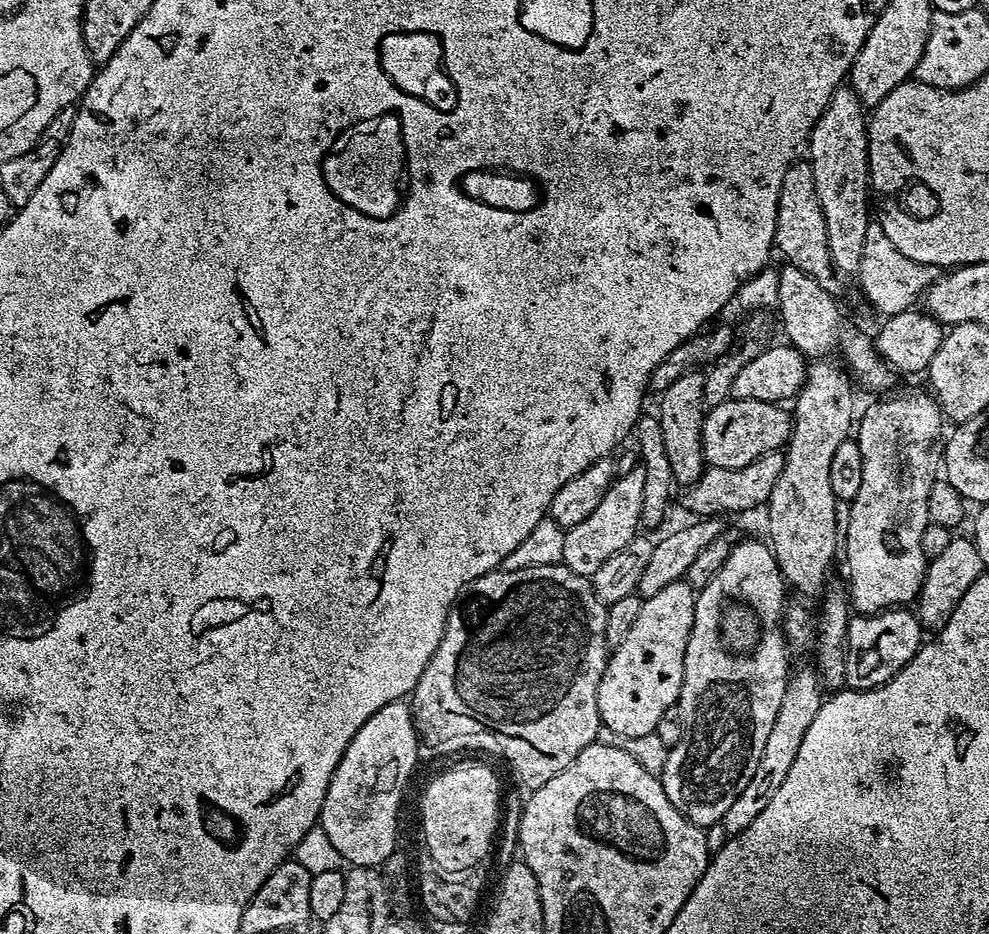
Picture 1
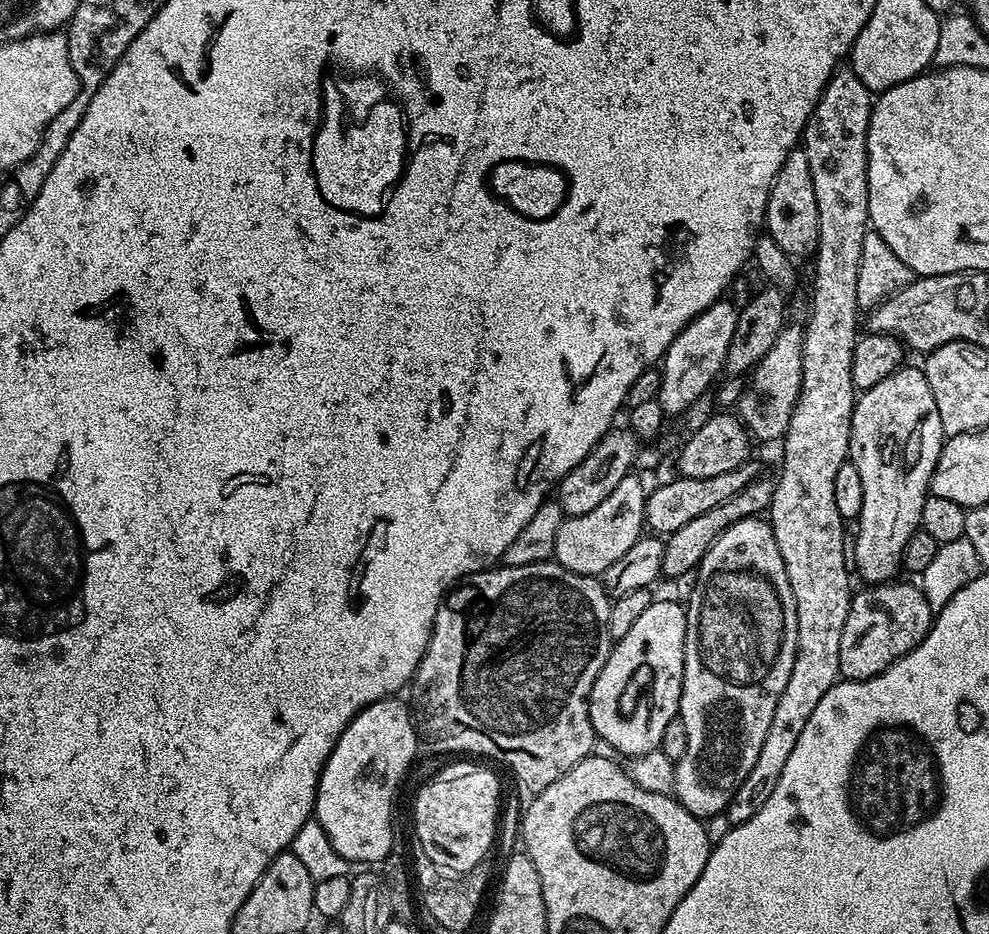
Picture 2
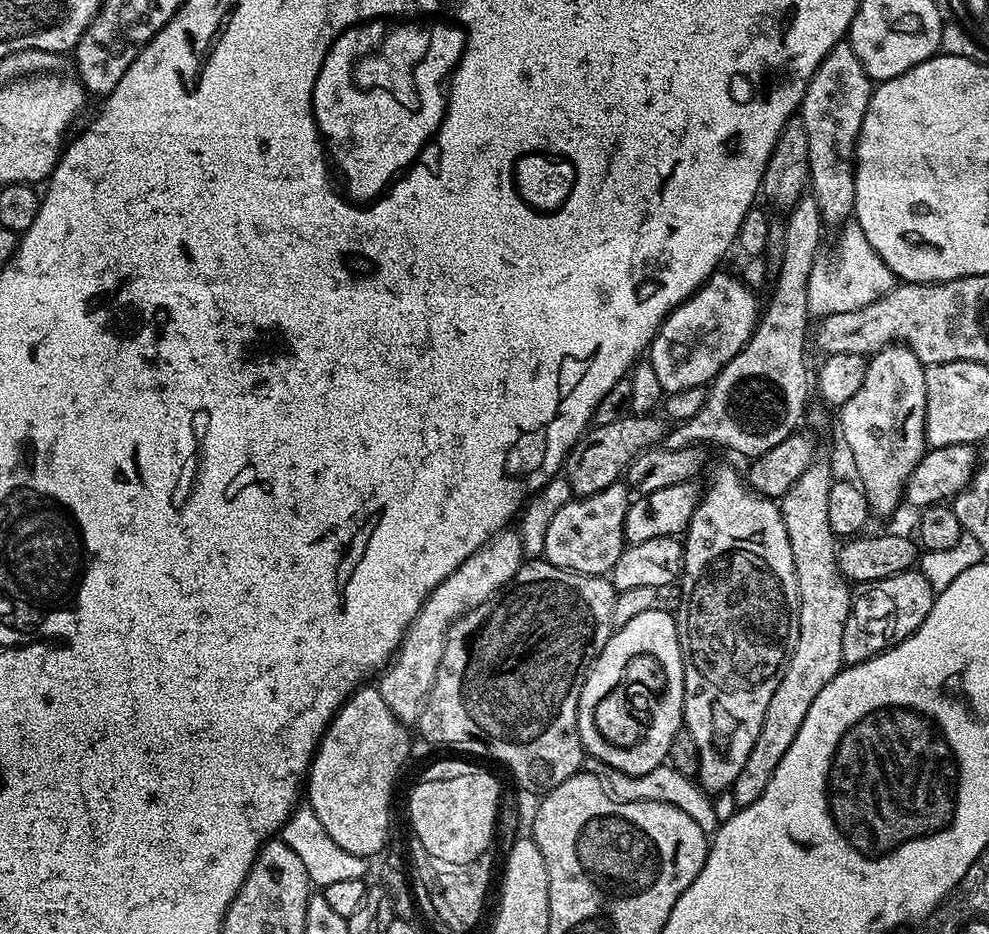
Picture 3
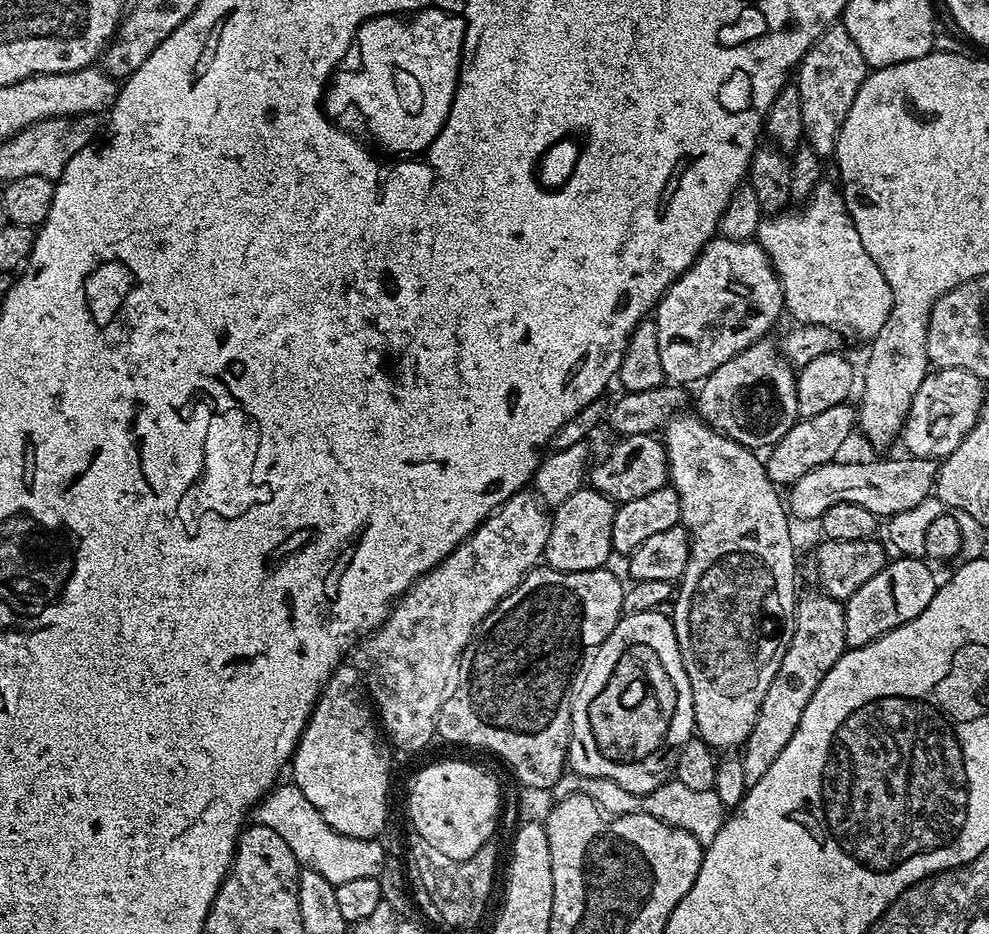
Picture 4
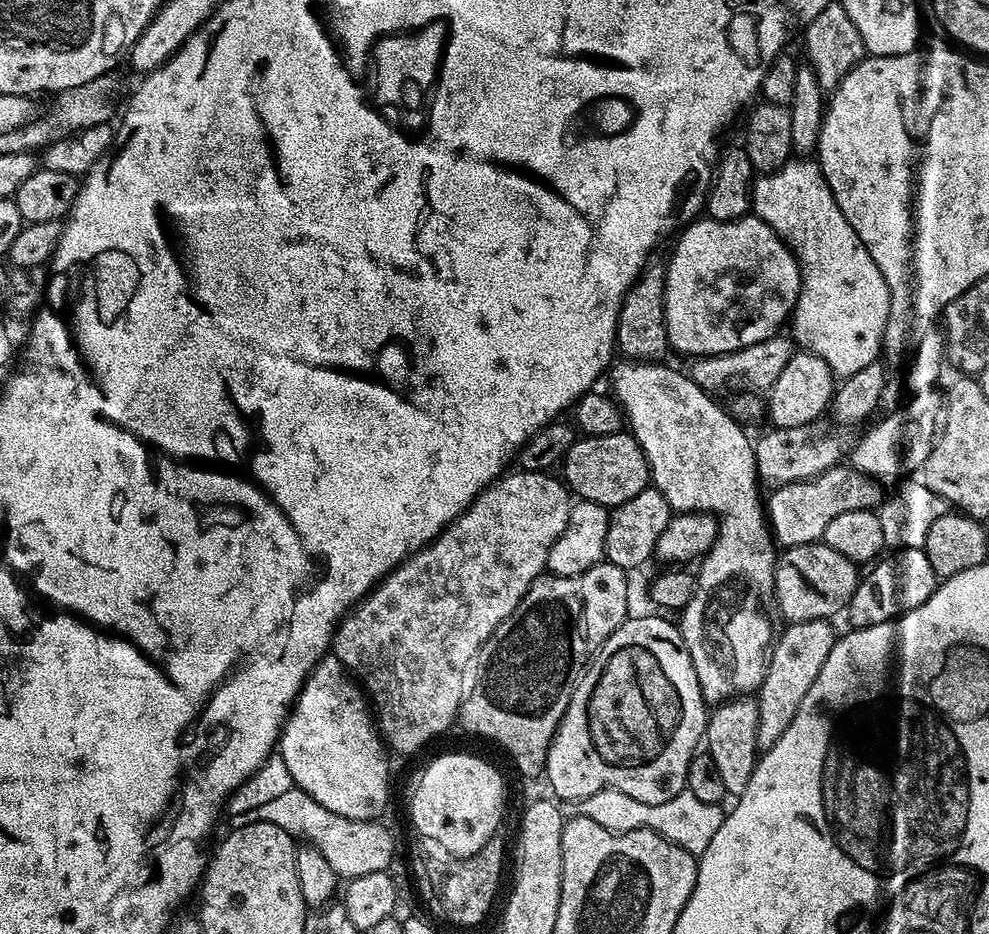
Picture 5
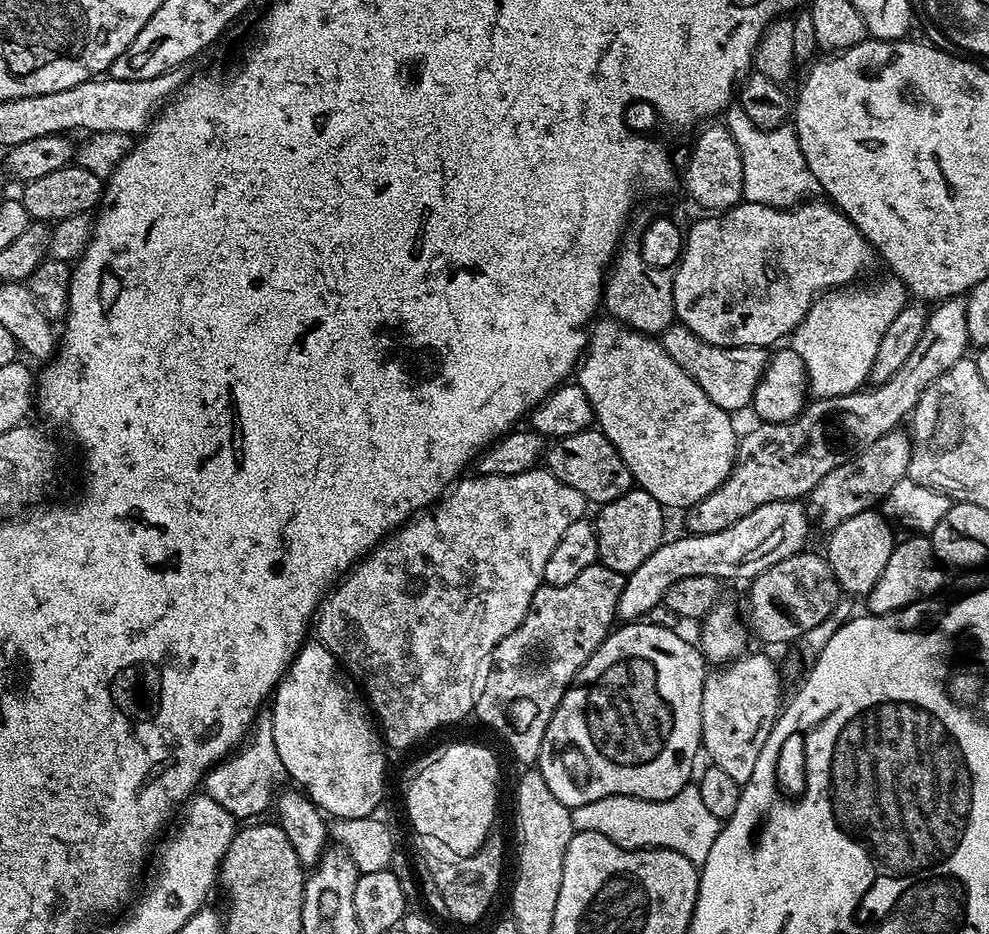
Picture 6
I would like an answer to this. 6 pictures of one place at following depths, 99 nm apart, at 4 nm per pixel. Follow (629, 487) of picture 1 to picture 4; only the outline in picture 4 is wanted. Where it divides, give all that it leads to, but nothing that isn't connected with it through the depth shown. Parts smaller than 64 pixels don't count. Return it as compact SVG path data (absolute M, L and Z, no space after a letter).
M583 486L571 494L551 513L550 534L542 557L543 563L554 570L581 572L603 568L614 556L612 535L614 534L614 514L618 504L597 488Z

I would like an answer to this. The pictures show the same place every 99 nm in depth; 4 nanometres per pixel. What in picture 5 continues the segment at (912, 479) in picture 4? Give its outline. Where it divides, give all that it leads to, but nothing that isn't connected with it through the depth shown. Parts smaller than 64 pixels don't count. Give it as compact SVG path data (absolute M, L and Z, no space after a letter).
M837 466L818 474L812 480L799 480L775 489L766 500L766 515L775 543L781 549L812 544L823 537L826 525L838 514L859 508L875 509L885 499L881 481L872 479L851 466Z

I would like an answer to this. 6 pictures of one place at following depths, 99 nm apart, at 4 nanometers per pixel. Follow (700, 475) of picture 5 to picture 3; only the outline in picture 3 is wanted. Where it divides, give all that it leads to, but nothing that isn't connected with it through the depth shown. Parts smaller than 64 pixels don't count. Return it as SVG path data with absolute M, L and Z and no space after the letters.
M720 468L716 472L716 476L717 480L713 482L712 489L701 495L700 504L694 510L692 520L688 523L686 539L683 541L681 604L680 611L676 616L680 648L684 651L684 723L686 731L694 738L694 742L698 746L700 762L698 783L709 794L729 791L732 783L738 778L738 774L742 774L742 766L746 766L746 758L750 758L750 750L754 750L758 730L762 730L762 722L766 718L766 706L770 706L770 698L774 698L774 690L778 690L778 682L782 682L782 674L786 674L786 666L794 654L794 646L798 642L798 614L800 613L796 567L779 503L775 500L767 500L764 496L752 491L748 486L747 479L743 475L736 476L736 472L732 468Z

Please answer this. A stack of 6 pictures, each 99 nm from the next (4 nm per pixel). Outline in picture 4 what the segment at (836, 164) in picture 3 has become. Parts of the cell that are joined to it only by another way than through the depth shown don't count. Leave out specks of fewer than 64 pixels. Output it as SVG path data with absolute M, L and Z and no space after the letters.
M840 22L826 29L800 59L794 83L802 102L804 134L806 142L821 158L831 157L835 153L842 122L869 71L868 63L862 58L862 50L858 50L854 38L850 38Z

